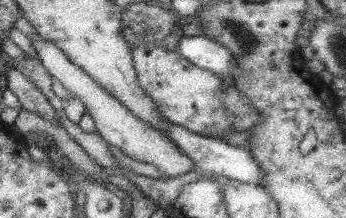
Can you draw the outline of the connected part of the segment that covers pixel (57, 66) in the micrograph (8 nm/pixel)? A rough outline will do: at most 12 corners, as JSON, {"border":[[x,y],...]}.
{"border":[[37,33],[36,58],[96,132],[170,181],[193,162]]}

